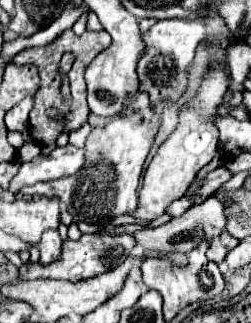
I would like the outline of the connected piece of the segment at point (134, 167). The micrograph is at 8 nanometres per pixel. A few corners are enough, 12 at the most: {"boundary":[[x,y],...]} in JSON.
{"boundary":[[148,95],[86,139],[86,163],[19,194],[106,227],[138,207],[158,123]]}

